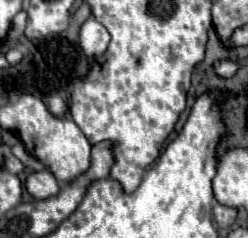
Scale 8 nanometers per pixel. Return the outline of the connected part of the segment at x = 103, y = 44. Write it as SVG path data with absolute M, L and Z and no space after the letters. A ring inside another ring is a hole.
M90 17L80 29L80 45L86 55L102 55L108 49L110 33L108 29Z

